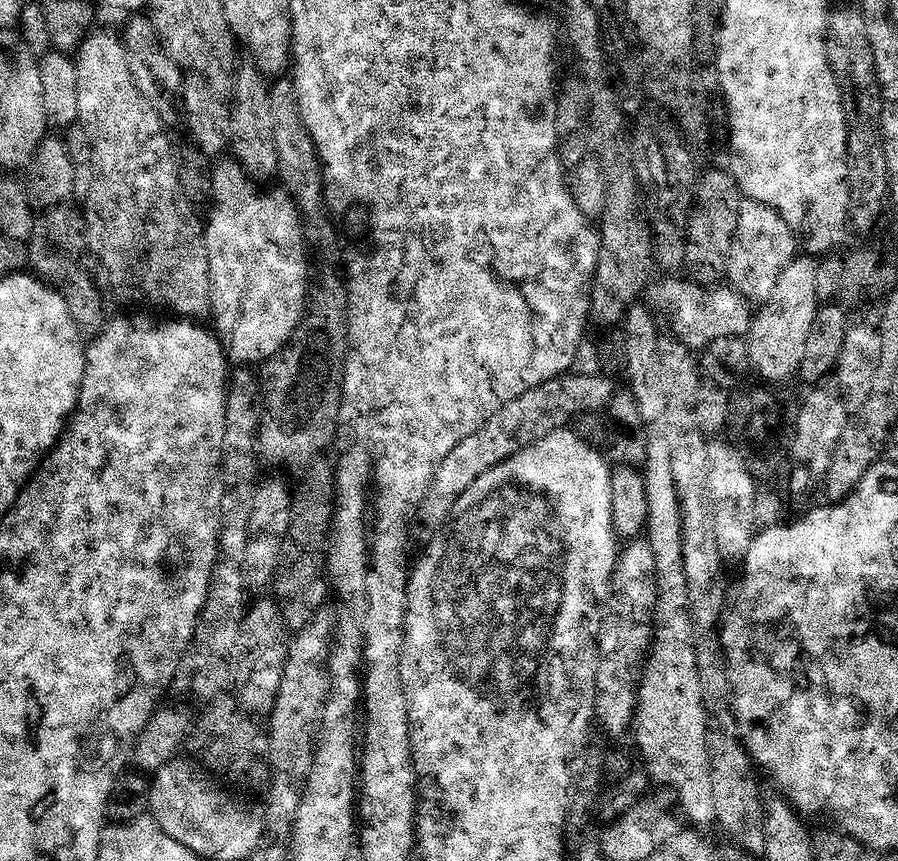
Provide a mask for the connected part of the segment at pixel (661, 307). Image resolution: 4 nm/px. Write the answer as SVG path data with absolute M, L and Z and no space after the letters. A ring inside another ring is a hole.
M668 276L665 280L653 279L646 289L646 296L657 313L665 312L668 315L676 331L673 332L675 339L681 340L687 348L693 350L703 350L712 339L743 337L752 326L753 305L731 286L705 286L691 278L675 280Z

